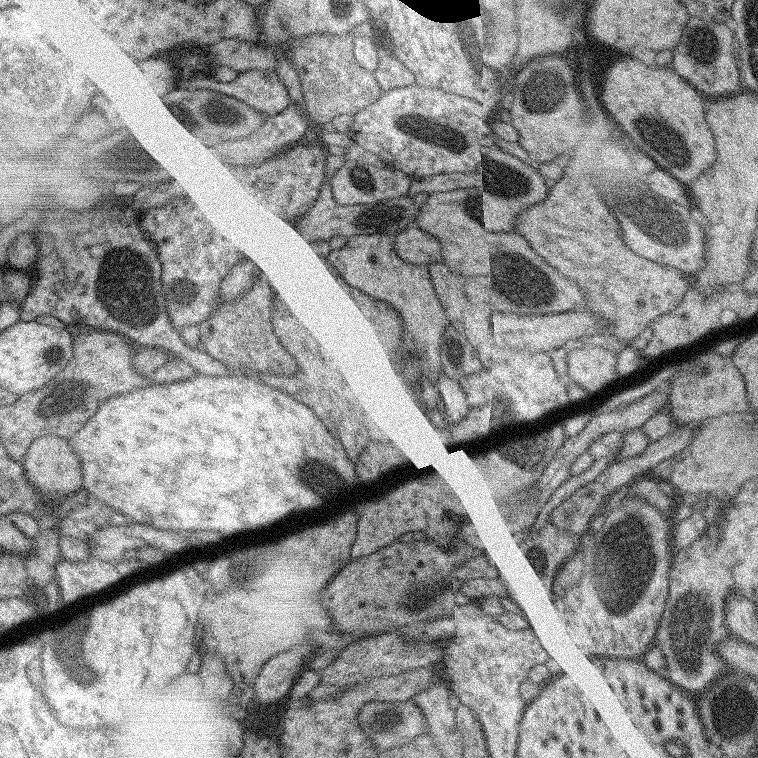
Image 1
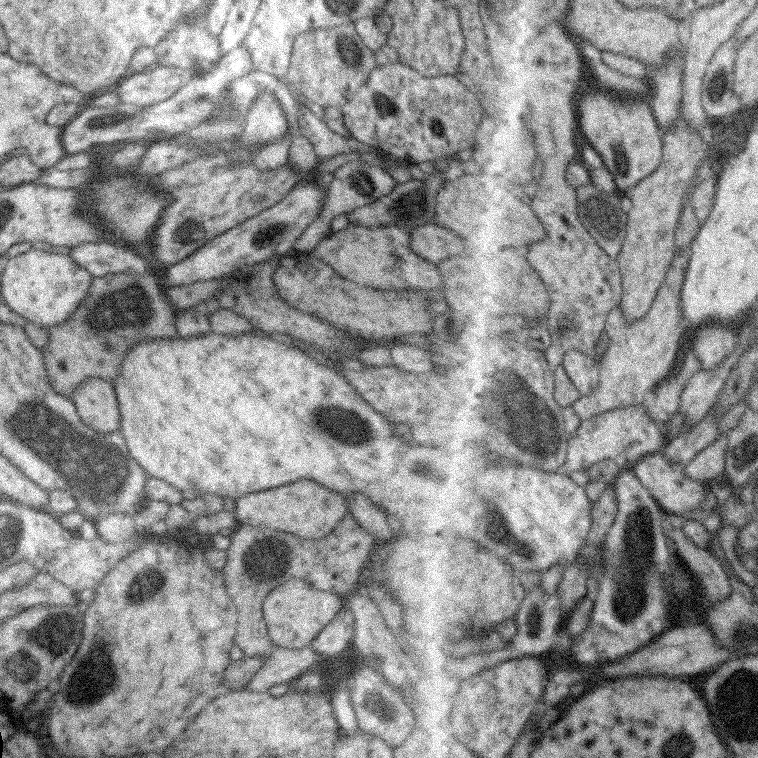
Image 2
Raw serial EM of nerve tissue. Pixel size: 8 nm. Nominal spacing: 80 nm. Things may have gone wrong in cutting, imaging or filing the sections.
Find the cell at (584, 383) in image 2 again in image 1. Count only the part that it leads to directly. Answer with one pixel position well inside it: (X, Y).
(591, 366)

